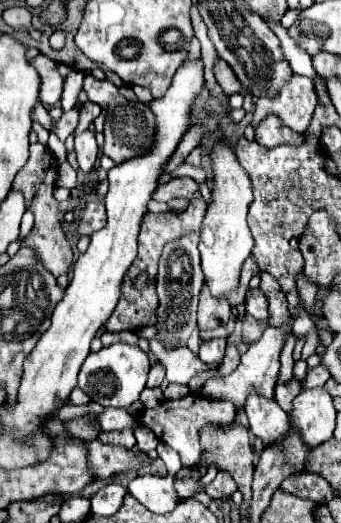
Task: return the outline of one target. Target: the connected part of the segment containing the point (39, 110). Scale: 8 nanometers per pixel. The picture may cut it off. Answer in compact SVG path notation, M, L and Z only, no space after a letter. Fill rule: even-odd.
M37 103L35 107L33 107L33 111L31 111L31 117L33 117L33 121L37 121L37 123L41 123L45 129L49 129L51 131L51 125L53 125L53 119L49 117L49 113L47 113L47 109L41 105L41 103Z

